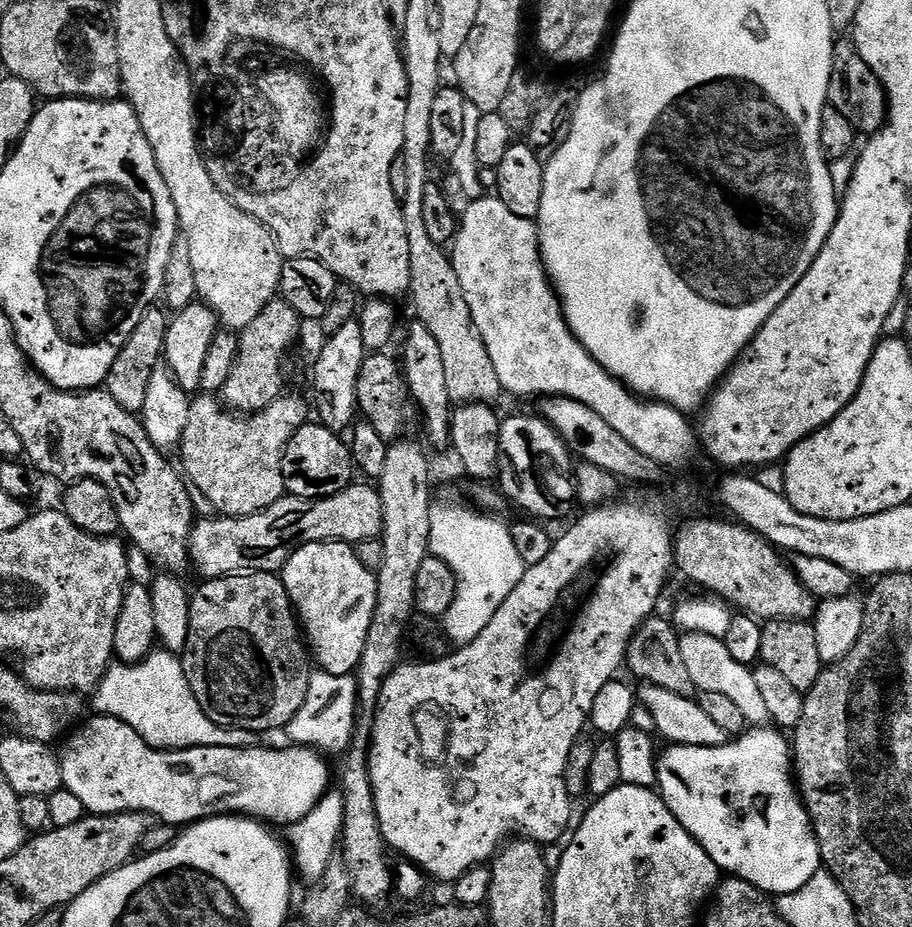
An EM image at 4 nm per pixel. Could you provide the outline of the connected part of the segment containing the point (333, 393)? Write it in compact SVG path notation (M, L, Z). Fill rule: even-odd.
M354 318L350 322L346 322L346 326L342 326L342 330L338 330L333 336L327 337L323 342L325 344L321 346L320 353L316 356L316 365L312 368L312 384L316 387L316 408L314 404L314 412L315 415L316 412L320 415L317 416L319 423L326 425L332 432L343 433L353 427L354 421L358 416L356 406L358 370L362 370L362 362L366 355L359 319Z

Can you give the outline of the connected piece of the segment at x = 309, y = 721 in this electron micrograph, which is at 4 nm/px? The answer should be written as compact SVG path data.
M313 671L310 690L306 690L306 702L302 702L302 710L294 714L286 729L286 735L292 739L289 741L293 745L317 749L329 757L339 757L348 751L357 731L358 703L355 675L339 676Z

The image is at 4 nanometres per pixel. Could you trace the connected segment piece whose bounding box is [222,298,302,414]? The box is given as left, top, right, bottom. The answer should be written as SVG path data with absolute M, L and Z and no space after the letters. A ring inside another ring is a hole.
M271 300L246 326L238 336L240 349L234 362L234 370L230 378L226 378L226 386L222 393L222 400L231 411L237 414L251 414L266 410L275 400L280 399L284 388L284 376L280 371L284 368L284 355L292 348L292 343L300 336L302 321L294 309L285 300Z

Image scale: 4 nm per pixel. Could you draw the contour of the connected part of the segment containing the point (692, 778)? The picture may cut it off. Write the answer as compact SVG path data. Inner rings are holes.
M756 726L735 738L729 739L728 743L722 746L703 748L702 746L682 746L678 744L665 747L665 752L662 753L661 751L656 761L655 787L658 789L660 797L664 799L666 806L674 814L674 818L678 818L678 822L682 822L684 829L702 845L706 854L710 854L710 858L721 873L738 880L750 882L761 892L771 894L776 898L791 892L797 892L802 886L806 886L806 882L810 882L810 878L814 878L814 874L821 871L822 868L820 847L816 841L816 832L812 828L812 820L808 817L808 809L804 807L799 791L794 787L794 753L786 736L784 740L784 736L785 733L775 727Z

